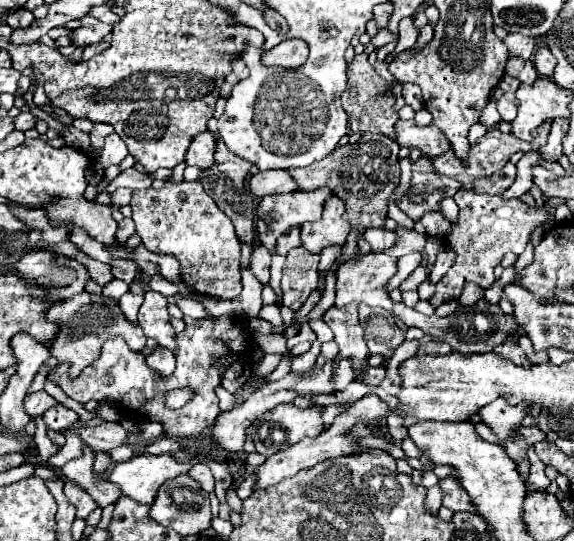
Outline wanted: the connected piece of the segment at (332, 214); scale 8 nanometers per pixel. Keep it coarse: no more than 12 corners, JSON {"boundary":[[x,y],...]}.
{"boundary":[[329,196],[321,220],[301,226],[309,252],[345,244],[345,202]]}

